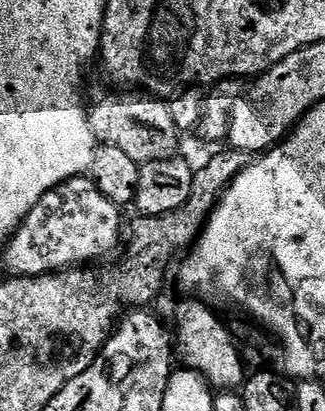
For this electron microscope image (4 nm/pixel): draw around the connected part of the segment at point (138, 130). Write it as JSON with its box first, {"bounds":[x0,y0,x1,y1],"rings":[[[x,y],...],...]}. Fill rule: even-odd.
{"bounds":[89,91,181,165],"rings":[[[130,91],[107,92],[95,100],[95,105],[90,105],[89,119],[91,129],[99,144],[117,146],[117,150],[125,150],[129,158],[139,165],[148,164],[161,158],[176,155],[181,139],[179,127],[173,122],[171,105],[166,99],[152,98],[147,94],[130,96]]]}

